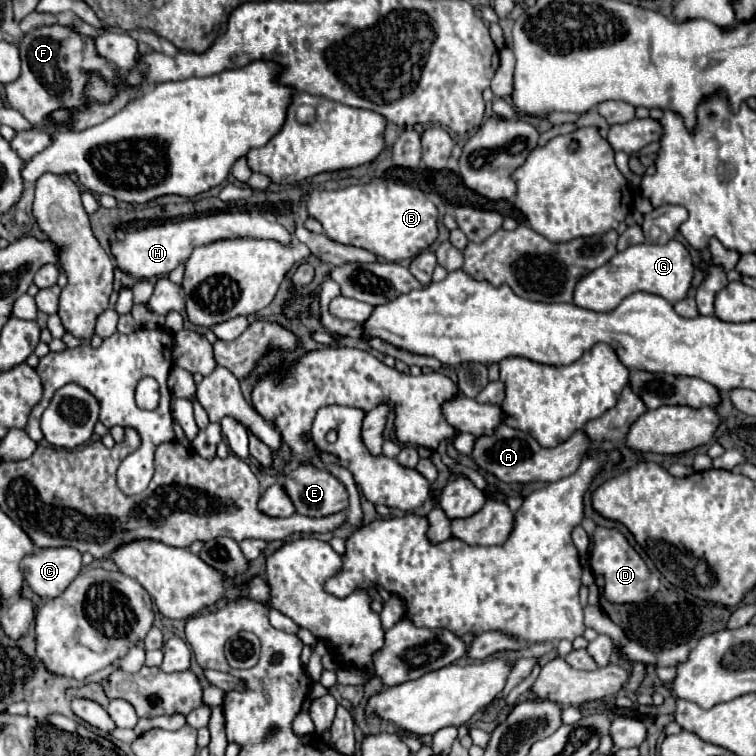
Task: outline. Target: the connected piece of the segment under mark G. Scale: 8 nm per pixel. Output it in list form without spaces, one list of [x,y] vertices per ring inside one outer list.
[[[669,240],[667,244],[637,244],[613,256],[605,266],[593,270],[585,278],[581,278],[575,286],[573,302],[581,308],[589,308],[595,312],[611,312],[617,304],[633,294],[633,292],[649,292],[665,298],[675,304],[687,296],[691,280],[695,276],[695,268],[687,248],[679,240]]]

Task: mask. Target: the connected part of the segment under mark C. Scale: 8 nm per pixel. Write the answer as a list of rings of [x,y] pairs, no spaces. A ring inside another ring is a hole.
[[[37,548],[21,562],[25,582],[41,598],[61,596],[81,568],[81,552],[75,548]]]

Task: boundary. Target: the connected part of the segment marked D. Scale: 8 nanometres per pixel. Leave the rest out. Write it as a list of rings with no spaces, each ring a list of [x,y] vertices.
[[[597,526],[593,534],[593,548],[589,552],[589,566],[595,576],[605,578],[605,590],[603,596],[613,604],[625,604],[625,602],[641,602],[653,596],[659,588],[659,578],[651,574],[643,558],[637,554],[637,550],[627,542],[627,538],[617,528],[603,528]]]

